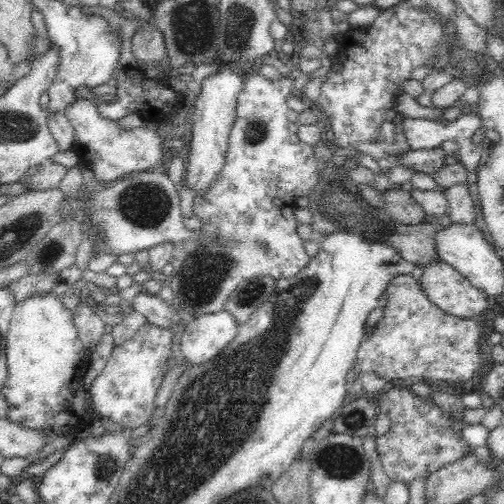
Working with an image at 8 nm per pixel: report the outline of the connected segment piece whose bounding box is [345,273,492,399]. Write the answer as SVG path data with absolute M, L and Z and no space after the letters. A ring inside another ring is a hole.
M398 273L396 275L389 283L389 300L384 306L381 318L373 326L364 326L364 338L358 346L357 357L352 368L347 372L345 378L348 399L366 395L360 380L362 373L374 373L386 379L389 386L393 380L406 378L418 378L431 383L463 384L466 380L470 380L484 364L483 351L479 342L492 331L491 324L482 318L458 318L444 312L428 299L428 296L422 291L419 280L416 280L412 273Z

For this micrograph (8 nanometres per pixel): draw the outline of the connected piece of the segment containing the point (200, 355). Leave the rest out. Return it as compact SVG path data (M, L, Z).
M226 309L189 317L180 331L183 356L190 365L214 358L236 336L238 325Z

